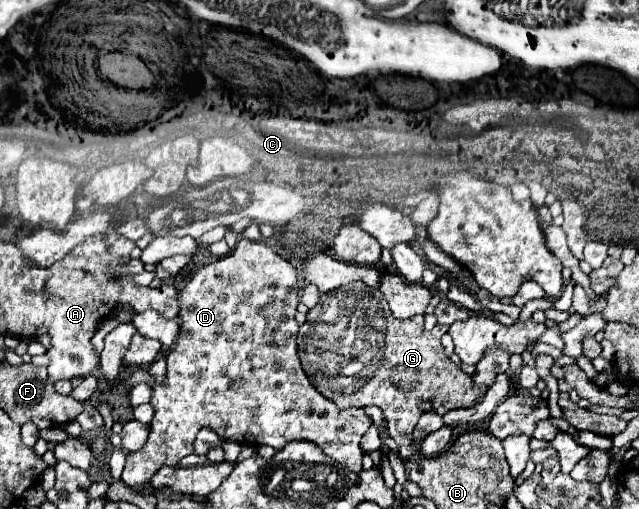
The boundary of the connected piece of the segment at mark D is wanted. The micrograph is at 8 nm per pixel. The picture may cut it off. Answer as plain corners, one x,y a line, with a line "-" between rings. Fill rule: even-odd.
240,239
230,255
190,275
190,281
180,291
182,329
174,349
170,349
166,355
166,383
156,385
148,369
136,369
126,385
128,389
140,381
154,385
150,401
154,407
154,417
148,425
150,437
140,451
126,455
126,467
122,473
122,481
126,485
142,487
160,467
176,467
182,457
194,453
192,445
202,427
212,427
222,439
234,439
242,445
270,445
276,451
288,441
312,441
328,457
334,457
334,461
342,463
350,471
362,471
360,439
372,421
366,417
364,409
338,409
332,401
312,389
310,381
306,379
296,355
296,283
298,269
290,261
282,259
268,243
248,239

